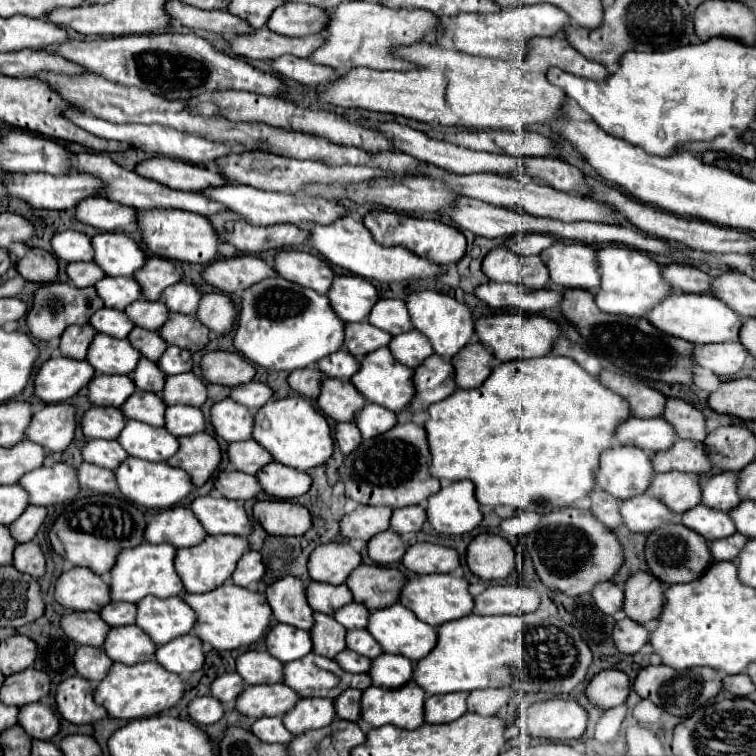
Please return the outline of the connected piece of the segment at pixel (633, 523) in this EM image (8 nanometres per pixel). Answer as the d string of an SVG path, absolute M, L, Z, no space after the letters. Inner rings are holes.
M644 493L644 497L632 497L620 503L620 515L624 517L624 525L634 533L650 533L664 525L664 521L678 521L664 503Z

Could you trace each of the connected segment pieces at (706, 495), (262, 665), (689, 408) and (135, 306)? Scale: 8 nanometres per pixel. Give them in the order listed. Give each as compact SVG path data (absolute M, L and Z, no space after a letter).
M730 471L710 477L708 483L702 487L702 505L708 505L710 509L724 509L726 513L732 511L740 503L736 483L738 477Z
M246 651L236 657L236 671L244 677L246 685L260 683L280 683L282 681L282 663L276 657L270 657L266 651Z
M672 397L666 399L664 419L676 429L676 435L680 439L704 441L704 437L706 437L704 415L694 405L690 405L682 399L672 399Z
M140 299L140 301L134 301L132 305L128 305L128 309L124 311L128 315L128 319L136 325L136 327L144 327L148 331L158 331L160 325L166 323L168 319L168 309L164 303L160 301L146 301L146 299Z

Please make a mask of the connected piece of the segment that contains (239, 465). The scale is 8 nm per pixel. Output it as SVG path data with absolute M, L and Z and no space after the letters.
M248 439L242 443L230 443L228 459L238 471L254 475L258 469L262 469L266 463L272 461L272 455L254 439Z

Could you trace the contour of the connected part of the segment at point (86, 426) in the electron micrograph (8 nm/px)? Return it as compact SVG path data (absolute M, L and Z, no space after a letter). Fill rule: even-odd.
M90 407L80 419L80 429L86 439L116 439L124 425L126 417L118 407Z

